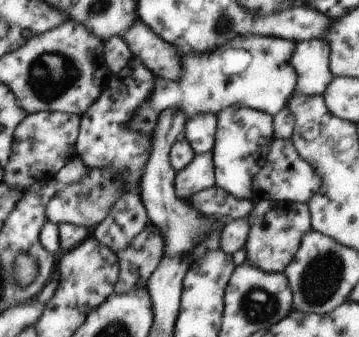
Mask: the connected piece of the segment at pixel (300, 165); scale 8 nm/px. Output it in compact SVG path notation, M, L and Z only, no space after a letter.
M274 140L268 152L268 162L252 180L256 200L270 200L282 204L308 204L312 196L322 190L322 178L312 164L308 164L294 148L292 140Z

